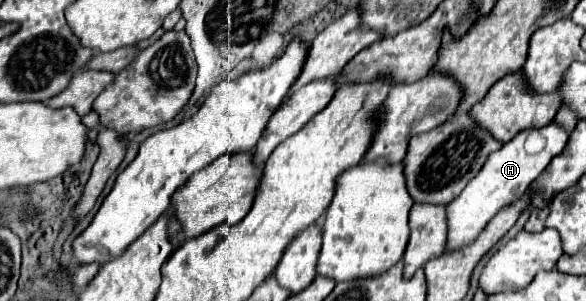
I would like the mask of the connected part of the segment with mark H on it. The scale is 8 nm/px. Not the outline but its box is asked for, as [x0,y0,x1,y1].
[448,123,570,247]

